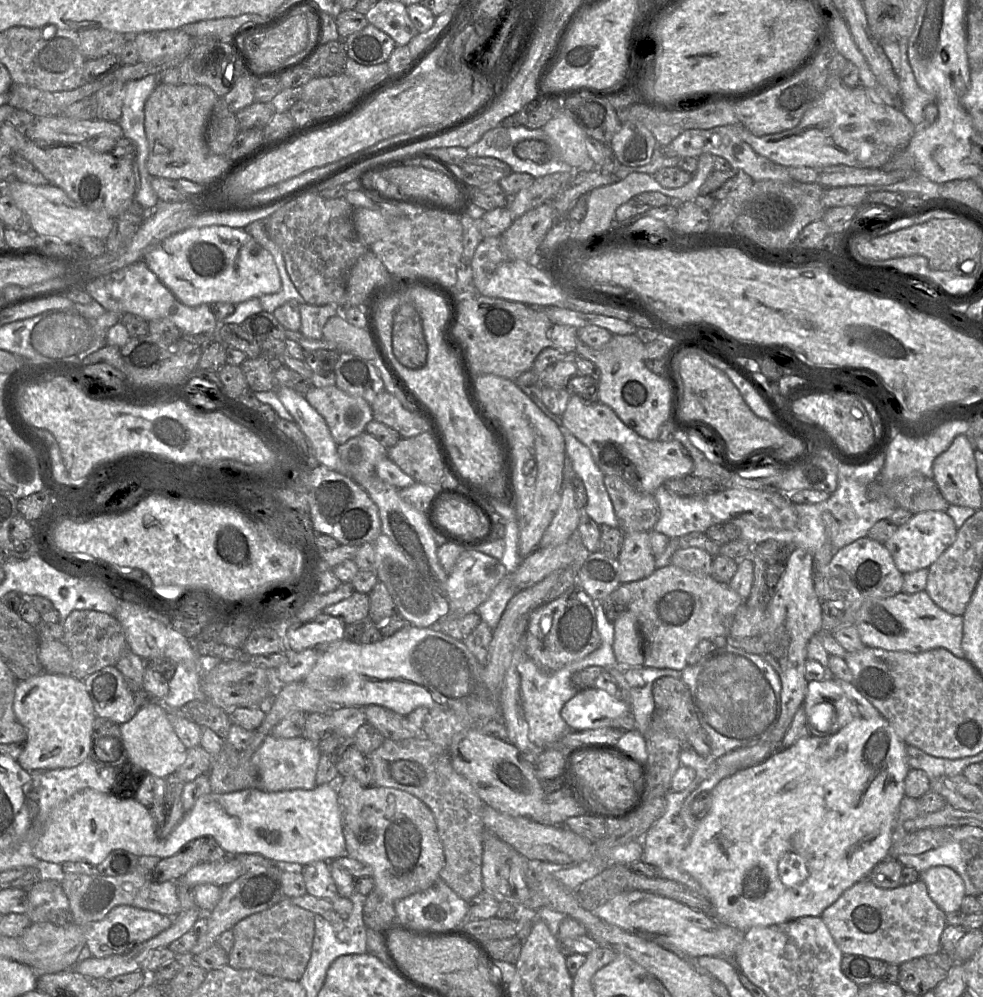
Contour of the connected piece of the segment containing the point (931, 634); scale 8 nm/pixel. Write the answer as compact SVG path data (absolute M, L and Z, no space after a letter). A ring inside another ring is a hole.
M923 590L914 594L899 592L888 598L867 598L855 614L854 624L865 647L887 651L920 653L945 648L958 658L965 658L961 646L963 618L938 607Z

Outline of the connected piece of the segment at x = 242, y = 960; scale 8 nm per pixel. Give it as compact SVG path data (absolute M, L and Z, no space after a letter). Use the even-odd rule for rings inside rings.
M284 898L268 910L250 915L233 928L234 946L228 965L236 970L251 969L261 974L299 981L311 957L315 914Z

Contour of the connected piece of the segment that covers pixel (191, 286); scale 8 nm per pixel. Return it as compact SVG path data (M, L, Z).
M212 225L186 229L152 245L143 262L187 306L217 302L237 305L282 287L273 256L244 228Z

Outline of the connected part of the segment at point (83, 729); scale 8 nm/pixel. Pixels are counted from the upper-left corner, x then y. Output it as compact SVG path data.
M48 672L22 680L15 688L13 710L26 729L23 751L16 760L24 770L73 768L89 758L96 714L83 680Z

